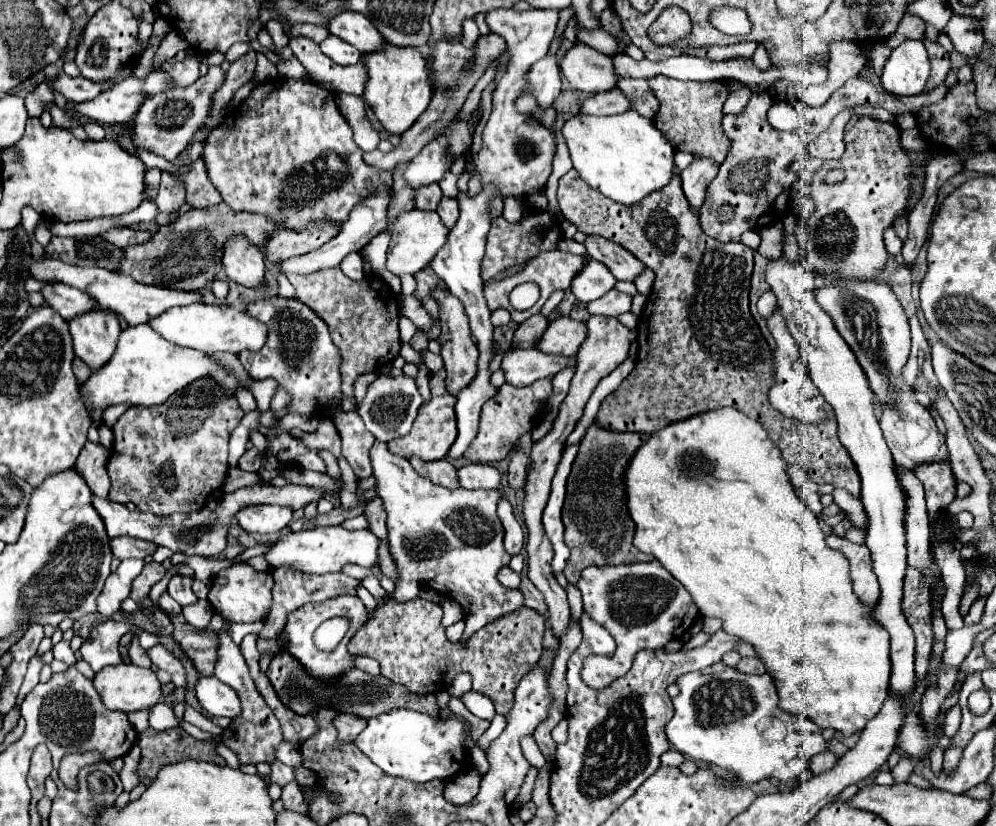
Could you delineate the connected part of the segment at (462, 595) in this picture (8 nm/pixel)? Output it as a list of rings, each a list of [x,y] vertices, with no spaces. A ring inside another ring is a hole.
[[[383,442],[373,444],[371,464],[373,464],[373,476],[377,480],[377,494],[383,500],[383,506],[387,512],[389,550],[395,558],[397,574],[399,574],[397,588],[391,594],[391,600],[409,602],[411,598],[417,596],[421,584],[429,582],[429,588],[461,604],[463,616],[465,616],[465,632],[459,640],[461,646],[465,646],[467,640],[485,624],[523,606],[523,594],[519,590],[503,588],[497,582],[499,568],[509,564],[511,560],[503,548],[503,526],[497,516],[497,504],[503,498],[501,490],[463,490],[463,488],[447,490],[447,488],[435,486],[433,482],[417,476],[409,460],[401,456],[393,456],[387,450],[387,444]]]

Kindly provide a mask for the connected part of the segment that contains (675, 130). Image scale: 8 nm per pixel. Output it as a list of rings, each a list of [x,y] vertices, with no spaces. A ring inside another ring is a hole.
[[[655,76],[649,79],[649,87],[659,100],[659,112],[655,114],[655,122],[659,124],[659,130],[667,134],[671,146],[675,150],[685,150],[693,156],[705,156],[721,164],[729,152],[729,138],[721,128],[727,86],[719,82],[683,82]]]

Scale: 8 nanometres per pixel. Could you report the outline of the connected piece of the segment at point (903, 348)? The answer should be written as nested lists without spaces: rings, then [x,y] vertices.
[[[825,280],[815,296],[825,312],[831,314],[839,334],[857,356],[869,380],[869,388],[883,402],[879,424],[883,432],[891,432],[891,450],[897,450],[897,464],[913,470],[919,464],[949,458],[945,436],[937,430],[931,412],[913,398],[915,388],[901,378],[901,370],[911,354],[911,332],[893,290],[877,280]]]

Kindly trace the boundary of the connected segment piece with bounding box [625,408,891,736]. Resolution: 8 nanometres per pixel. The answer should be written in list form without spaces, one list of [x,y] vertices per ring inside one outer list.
[[[719,408],[719,410],[691,416],[681,422],[673,422],[667,428],[651,434],[651,438],[637,450],[637,454],[633,456],[625,472],[629,514],[637,526],[633,544],[641,552],[655,556],[675,576],[675,580],[679,580],[685,586],[695,606],[699,608],[701,616],[719,618],[723,622],[721,630],[729,632],[731,636],[755,648],[755,654],[759,660],[763,660],[767,674],[773,676],[773,684],[779,694],[779,708],[783,712],[809,718],[823,730],[831,728],[831,730],[841,732],[843,736],[851,736],[863,730],[865,724],[873,716],[877,716],[877,712],[881,710],[881,704],[889,696],[889,676],[891,676],[889,632],[881,624],[877,624],[877,620],[873,620],[873,610],[867,608],[855,596],[853,586],[851,586],[851,576],[849,576],[849,562],[845,560],[841,552],[827,548],[817,516],[795,494],[793,484],[789,482],[785,474],[785,468],[787,468],[787,462],[781,458],[781,450],[771,442],[763,426],[735,408]]]

